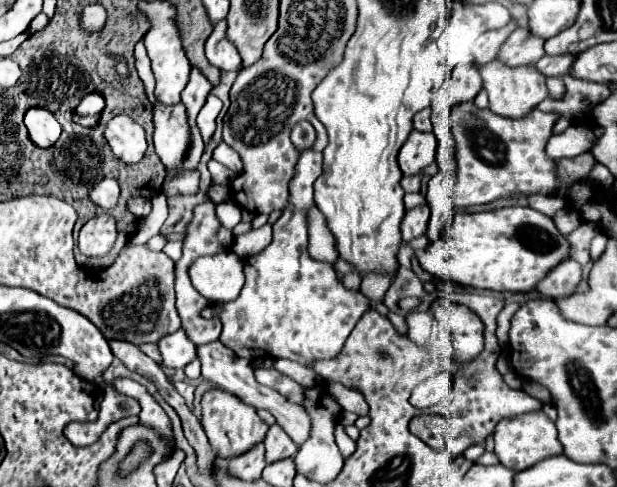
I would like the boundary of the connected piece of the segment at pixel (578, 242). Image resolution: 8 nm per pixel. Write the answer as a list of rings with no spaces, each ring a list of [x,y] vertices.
[[[583,221],[571,235],[567,235],[567,239],[571,241],[571,257],[575,261],[579,261],[581,265],[589,263],[591,261],[591,255],[589,255],[589,245],[591,245],[591,239],[599,233],[599,227],[595,223],[589,223],[589,221]]]

